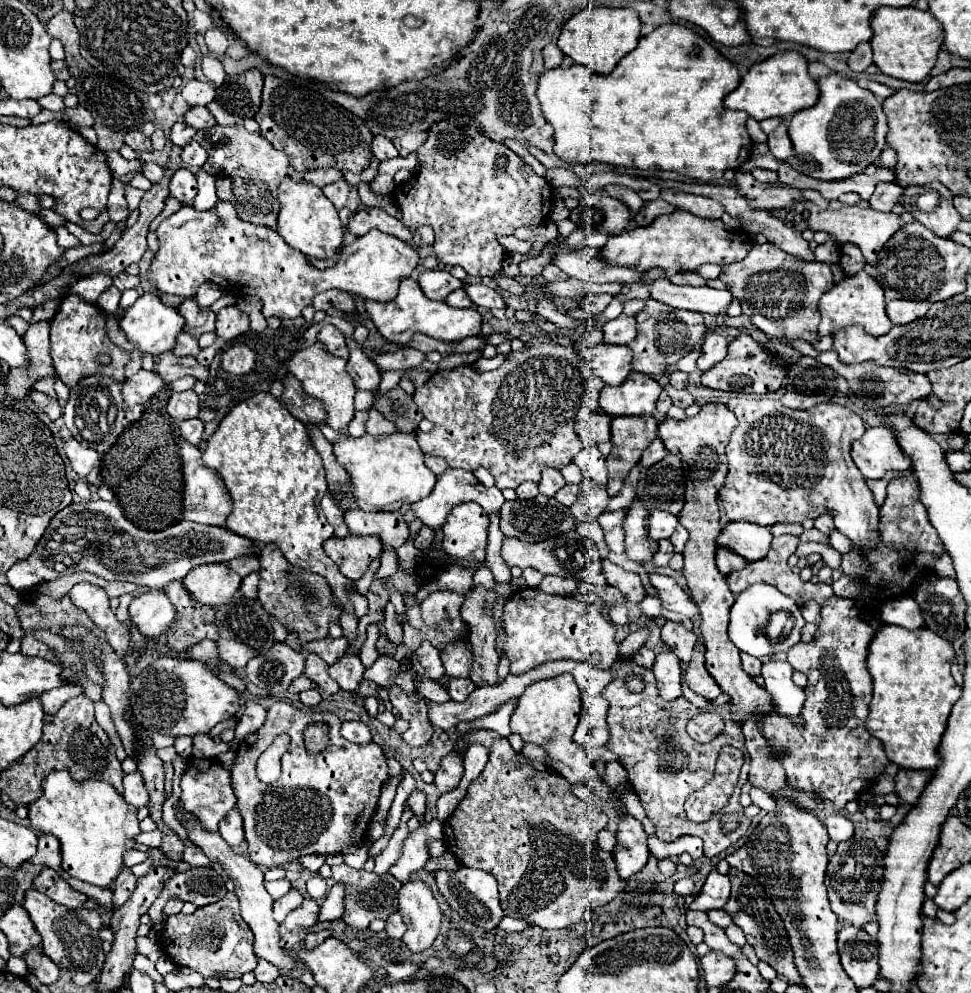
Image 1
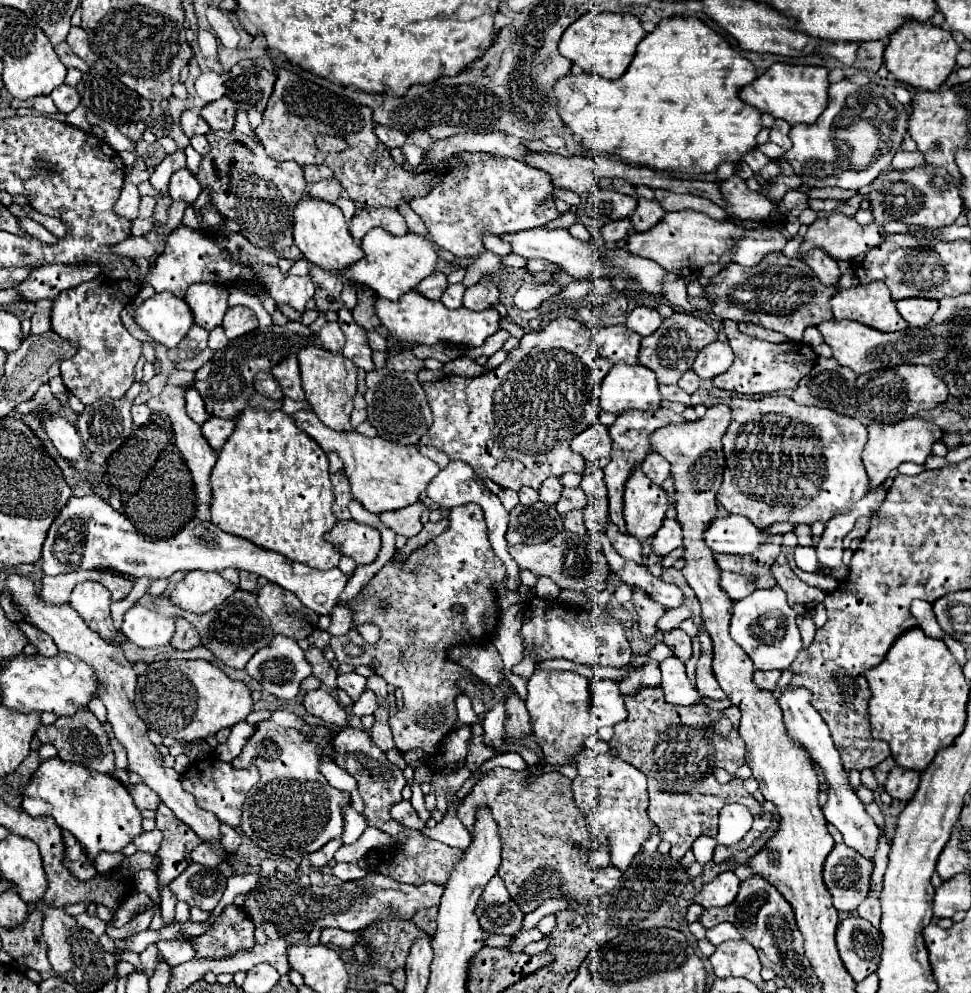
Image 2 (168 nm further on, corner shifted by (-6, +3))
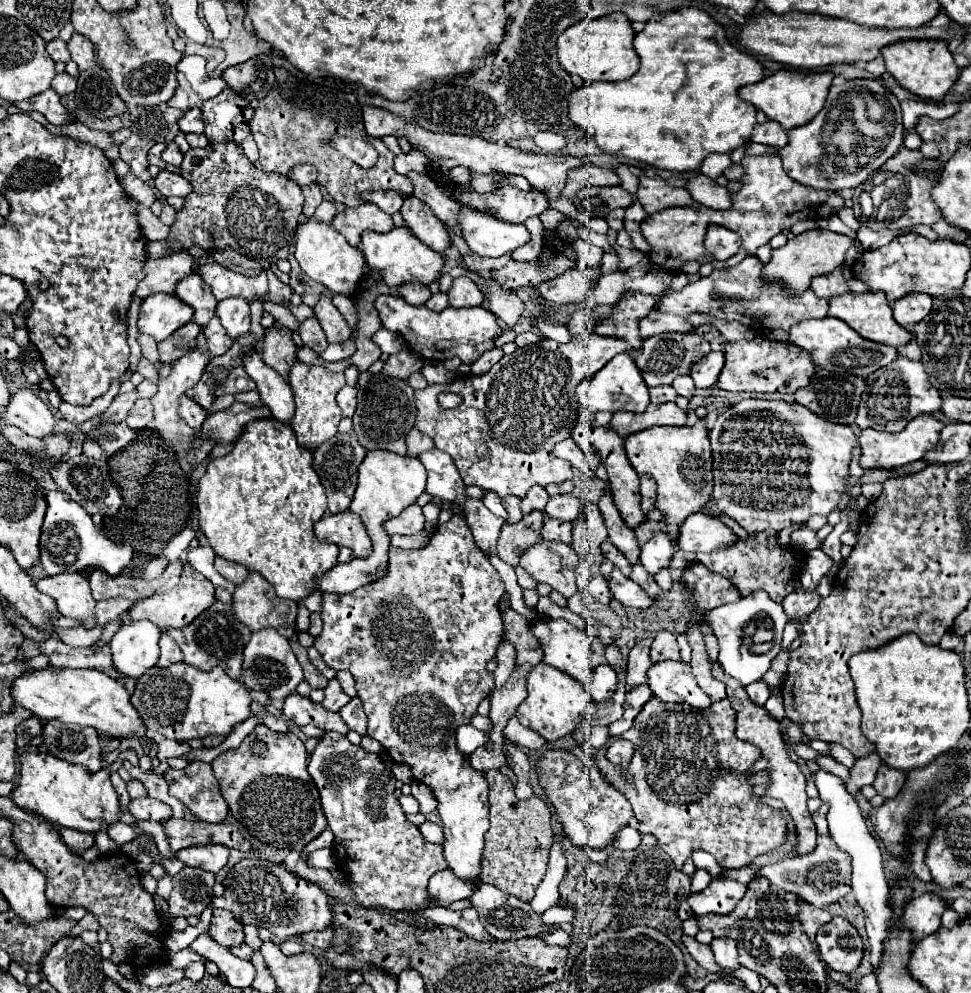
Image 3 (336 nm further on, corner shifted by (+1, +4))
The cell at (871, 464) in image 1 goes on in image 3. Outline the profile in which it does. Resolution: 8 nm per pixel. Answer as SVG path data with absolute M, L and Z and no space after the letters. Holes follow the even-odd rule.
M919 415L917 419L909 421L909 425L903 431L899 431L899 433L865 429L859 435L859 441L861 441L861 447L863 447L861 467L863 469L871 469L871 467L899 467L899 465L907 465L907 463L919 461L921 455L925 455L929 449L933 449L937 445L941 429L943 429L943 423L937 421L931 415Z

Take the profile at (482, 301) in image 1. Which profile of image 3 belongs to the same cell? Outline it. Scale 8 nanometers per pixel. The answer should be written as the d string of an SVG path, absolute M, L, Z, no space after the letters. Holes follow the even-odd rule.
M457 277L451 283L447 297L449 297L449 305L453 307L477 307L483 303L483 293L469 277Z

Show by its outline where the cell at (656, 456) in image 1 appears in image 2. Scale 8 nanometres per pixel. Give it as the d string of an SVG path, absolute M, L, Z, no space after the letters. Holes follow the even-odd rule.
M650 452L648 456L646 456L646 460L642 462L642 472L654 482L654 484L662 484L666 478L668 478L668 474L670 474L670 464L668 464L668 460L664 460L664 456L660 456L658 452Z

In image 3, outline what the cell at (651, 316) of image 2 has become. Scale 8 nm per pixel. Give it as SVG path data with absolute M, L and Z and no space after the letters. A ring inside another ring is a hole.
M651 311L649 317L645 317L639 323L639 329L641 329L643 339L653 337L653 335L661 335L661 333L689 333L689 331L695 331L695 327L685 317L665 315L665 313L659 313L659 311Z

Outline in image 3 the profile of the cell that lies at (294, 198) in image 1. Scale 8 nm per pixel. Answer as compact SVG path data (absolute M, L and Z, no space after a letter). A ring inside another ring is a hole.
M309 219L307 223L299 225L295 259L299 261L299 267L305 271L305 275L309 275L317 283L323 283L331 293L339 293L345 297L353 297L357 293L359 281L365 273L363 253L351 247L341 237L341 233L337 233L331 225L315 221L315 219Z

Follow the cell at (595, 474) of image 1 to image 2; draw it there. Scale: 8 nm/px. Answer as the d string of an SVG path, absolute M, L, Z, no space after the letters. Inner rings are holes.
M594 466L590 474L582 476L580 488L586 492L586 526L592 534L598 524L608 518L608 488L604 484L604 470Z

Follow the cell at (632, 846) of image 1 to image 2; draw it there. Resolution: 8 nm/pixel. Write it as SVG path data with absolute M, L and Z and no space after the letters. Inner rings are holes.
M588 748L578 754L576 768L578 776L572 780L576 806L586 814L588 830L596 838L596 843L610 844L612 866L624 872L632 864L634 856L642 850L644 842L652 836L654 828L646 814L648 792L644 774L618 756L594 754Z

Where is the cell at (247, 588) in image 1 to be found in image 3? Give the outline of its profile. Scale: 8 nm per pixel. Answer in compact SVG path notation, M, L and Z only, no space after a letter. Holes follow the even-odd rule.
M215 557L215 569L229 581L233 581L235 585L239 585L247 575L249 571L239 565L239 563L233 563L233 561L227 561L227 559L221 559L221 557Z

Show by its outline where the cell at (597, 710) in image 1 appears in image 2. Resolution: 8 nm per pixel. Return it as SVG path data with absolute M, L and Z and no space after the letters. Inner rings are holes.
M608 678L592 680L590 694L592 694L592 718L596 728L614 726L616 722L624 720L626 708L616 680Z

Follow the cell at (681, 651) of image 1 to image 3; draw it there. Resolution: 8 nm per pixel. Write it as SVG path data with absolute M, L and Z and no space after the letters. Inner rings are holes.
M659 631L653 637L651 649L649 649L649 657L651 657L653 663L659 663L659 661L681 661L675 635L669 633L669 631Z

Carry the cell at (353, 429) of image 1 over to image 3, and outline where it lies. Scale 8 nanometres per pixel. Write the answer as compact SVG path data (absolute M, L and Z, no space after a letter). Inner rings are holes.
M343 387L337 393L337 403L343 411L343 417L351 417L355 413L355 395L357 395L357 387Z

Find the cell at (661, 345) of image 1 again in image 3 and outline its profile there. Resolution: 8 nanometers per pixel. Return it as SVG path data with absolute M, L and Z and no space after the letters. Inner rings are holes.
M665 333L665 335L657 335L657 337L649 337L643 341L641 351L635 357L635 363L647 383L647 387L657 387L657 385L671 385L675 377L679 375L689 375L691 365L701 359L703 355L707 355L711 351L709 343L697 335L697 333Z

